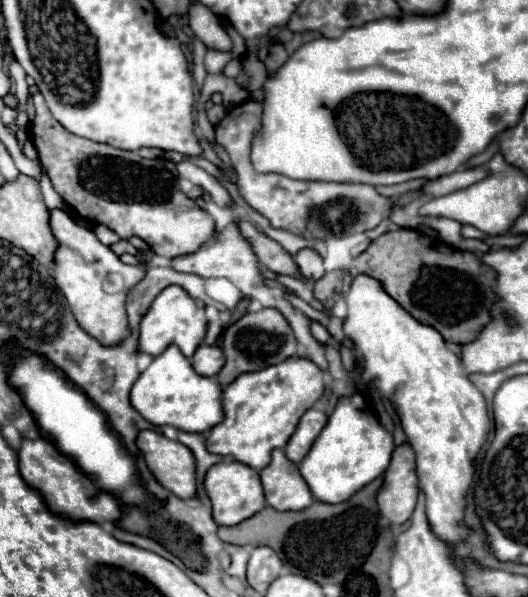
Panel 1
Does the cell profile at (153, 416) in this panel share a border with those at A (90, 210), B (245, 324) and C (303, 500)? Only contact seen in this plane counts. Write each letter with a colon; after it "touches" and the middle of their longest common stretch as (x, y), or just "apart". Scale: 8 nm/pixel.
A: apart
B: touches (218, 382)
C: apart

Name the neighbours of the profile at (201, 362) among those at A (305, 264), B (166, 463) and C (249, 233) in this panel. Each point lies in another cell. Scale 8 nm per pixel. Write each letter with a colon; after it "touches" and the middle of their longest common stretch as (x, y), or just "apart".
A: apart
B: apart
C: apart

